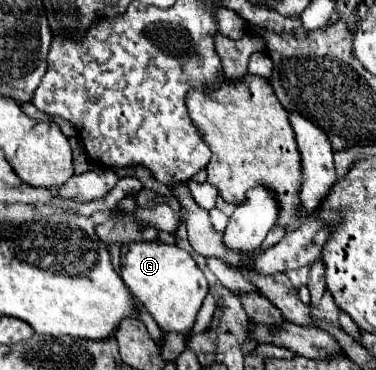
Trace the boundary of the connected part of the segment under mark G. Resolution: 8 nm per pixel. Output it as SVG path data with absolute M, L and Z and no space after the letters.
M160 239L126 243L120 247L120 277L134 297L146 305L146 311L162 331L190 333L196 313L208 293L208 281L188 251L166 245Z

